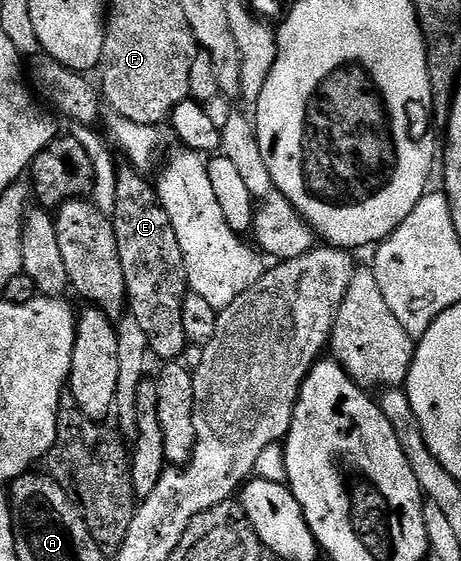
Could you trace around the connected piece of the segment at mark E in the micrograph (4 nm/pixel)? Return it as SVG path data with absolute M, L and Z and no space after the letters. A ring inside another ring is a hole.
M129 164L121 165L117 171L116 204L111 221L126 278L128 308L133 312L133 321L140 324L148 338L149 351L162 358L161 361L174 362L182 358L190 342L182 320L184 299L190 289L181 246L173 223L161 206L157 187Z

